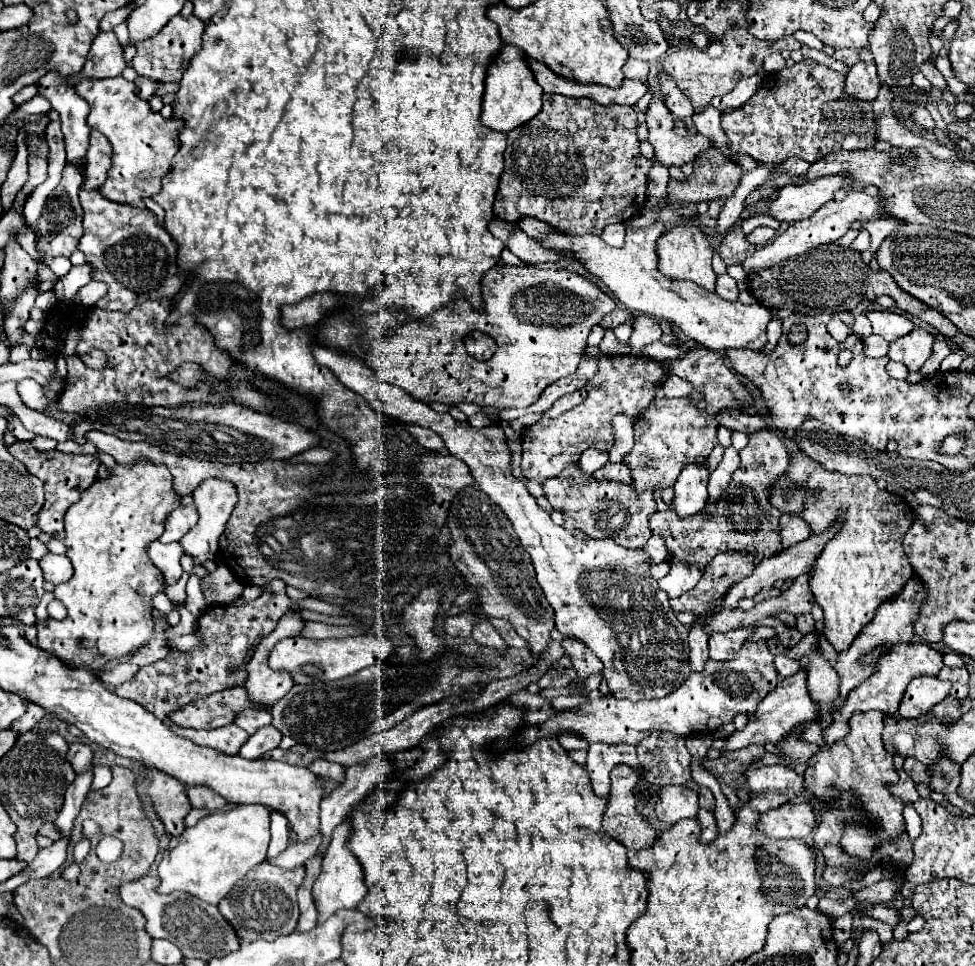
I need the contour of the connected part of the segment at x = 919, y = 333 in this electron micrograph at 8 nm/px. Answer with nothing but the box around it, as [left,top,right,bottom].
[888,328,934,372]

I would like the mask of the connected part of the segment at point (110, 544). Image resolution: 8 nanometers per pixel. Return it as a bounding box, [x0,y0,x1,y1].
[36,462,180,672]

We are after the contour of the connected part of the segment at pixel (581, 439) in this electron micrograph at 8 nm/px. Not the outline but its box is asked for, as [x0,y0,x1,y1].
[522,354,664,482]

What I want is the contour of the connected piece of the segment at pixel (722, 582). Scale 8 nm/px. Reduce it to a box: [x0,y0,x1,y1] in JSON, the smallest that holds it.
[670,550,760,616]

